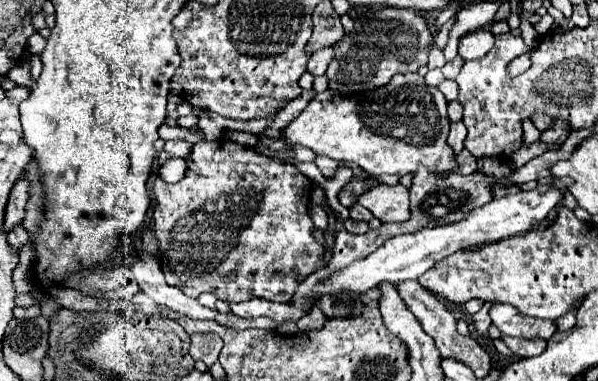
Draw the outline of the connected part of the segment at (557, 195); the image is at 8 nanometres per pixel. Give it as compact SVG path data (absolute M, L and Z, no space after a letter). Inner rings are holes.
M571 177L553 179L551 187L539 185L533 191L525 191L525 193L519 191L515 195L493 199L491 203L487 203L479 209L473 209L473 213L469 213L467 217L463 217L461 221L457 221L453 225L441 225L441 227L433 227L433 229L421 229L421 231L409 233L409 235L391 237L385 241L385 245L381 245L369 257L333 273L329 279L325 279L321 285L317 285L317 289L313 293L319 293L319 295L325 295L325 293L335 295L335 293L343 293L343 291L365 293L367 289L379 285L381 281L401 283L407 279L419 279L435 263L439 263L441 259L445 259L457 251L473 249L483 243L499 241L499 239L513 237L513 235L521 235L521 233L529 231L533 225L539 225L547 217L547 213L551 209L555 209L559 205L559 201L563 201L563 195L571 183L573 183Z

